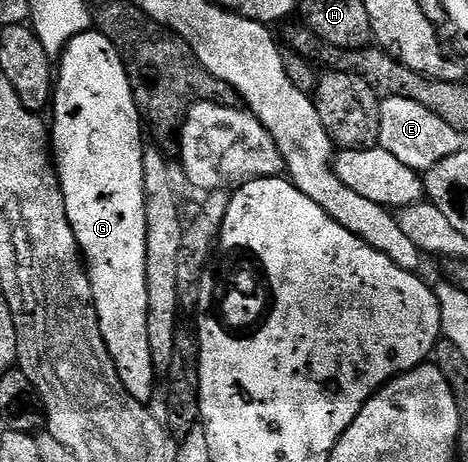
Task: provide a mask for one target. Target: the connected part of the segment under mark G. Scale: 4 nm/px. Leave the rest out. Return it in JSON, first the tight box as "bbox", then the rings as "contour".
{"bbox":[50,30,158,404],"contour":[[[89,30],[78,34],[66,45],[64,53],[58,58],[51,112],[50,147],[66,202],[66,218],[70,218],[76,245],[88,269],[92,301],[98,314],[102,338],[106,342],[106,350],[110,350],[110,358],[114,358],[122,386],[126,386],[135,400],[148,404],[156,392],[158,373],[150,358],[150,338],[146,334],[146,206],[142,186],[145,129],[134,102],[126,66],[110,38],[101,32]]]}

